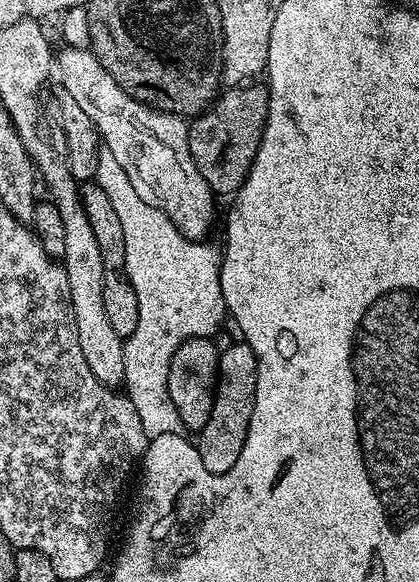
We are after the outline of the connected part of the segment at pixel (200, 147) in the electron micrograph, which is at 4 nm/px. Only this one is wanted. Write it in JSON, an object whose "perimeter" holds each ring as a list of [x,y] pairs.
{"perimeter":[[[244,82],[220,91],[207,111],[190,121],[187,129],[189,154],[197,170],[201,170],[201,178],[205,178],[211,191],[220,197],[230,197],[245,182],[253,166],[253,158],[257,158],[257,150],[261,146],[268,110],[266,83]]]}

